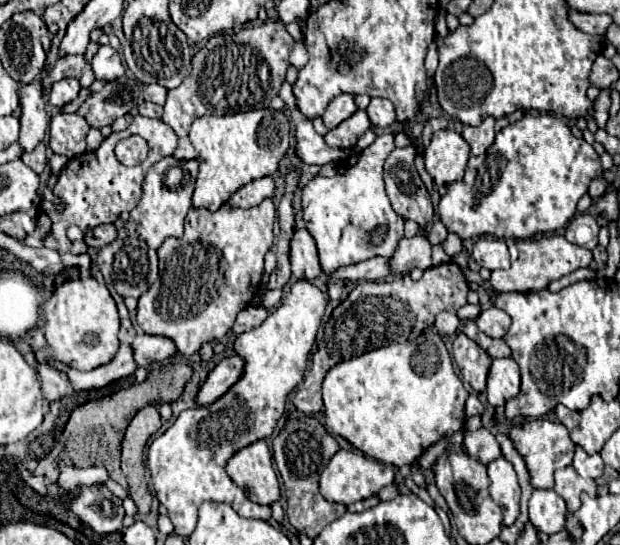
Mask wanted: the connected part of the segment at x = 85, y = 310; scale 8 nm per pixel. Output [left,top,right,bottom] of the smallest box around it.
[43,277,120,371]

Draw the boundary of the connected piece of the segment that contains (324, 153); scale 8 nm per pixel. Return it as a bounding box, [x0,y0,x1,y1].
[279,81,349,165]

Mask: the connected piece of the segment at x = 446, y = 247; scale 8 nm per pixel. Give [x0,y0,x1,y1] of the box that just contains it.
[443,233,463,259]

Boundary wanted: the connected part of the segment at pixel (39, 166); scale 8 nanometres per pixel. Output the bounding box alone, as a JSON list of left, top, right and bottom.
[21,143,47,173]

